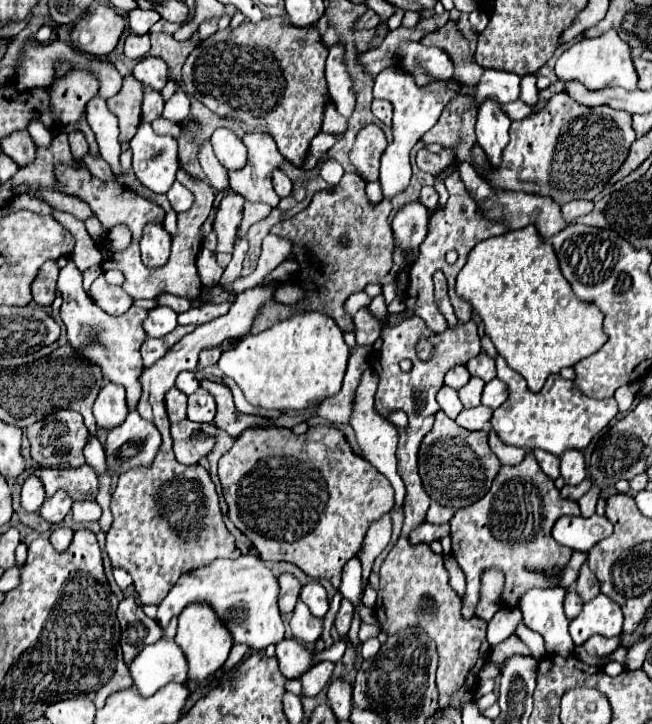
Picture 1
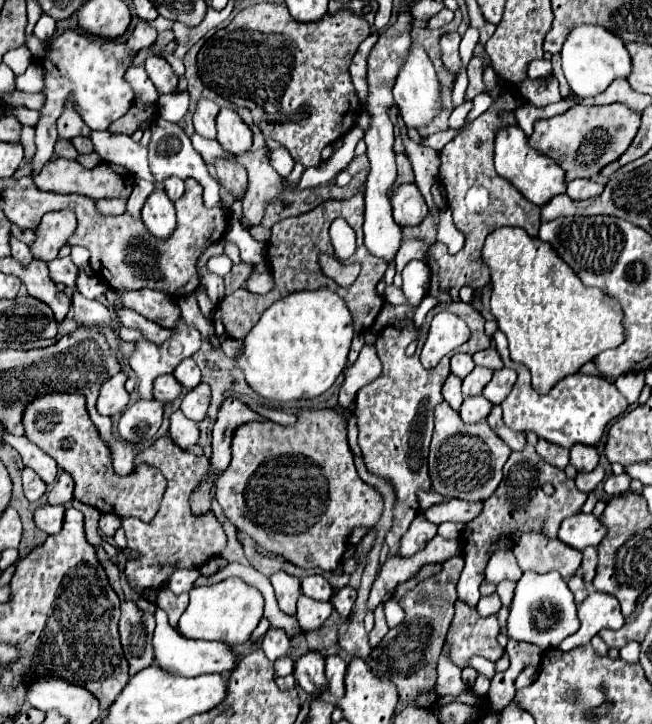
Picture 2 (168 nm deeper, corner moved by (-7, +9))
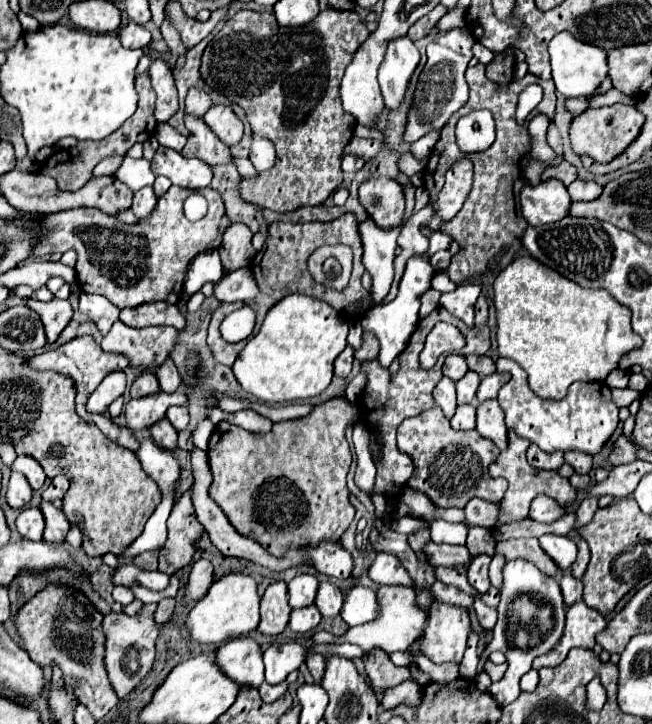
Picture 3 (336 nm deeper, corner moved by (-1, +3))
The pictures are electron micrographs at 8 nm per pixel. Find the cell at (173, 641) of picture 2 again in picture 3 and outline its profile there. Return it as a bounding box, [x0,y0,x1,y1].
[216,637,264,687]

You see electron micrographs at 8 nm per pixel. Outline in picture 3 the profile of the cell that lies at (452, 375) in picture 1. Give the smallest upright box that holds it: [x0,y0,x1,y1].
[442,355,468,381]

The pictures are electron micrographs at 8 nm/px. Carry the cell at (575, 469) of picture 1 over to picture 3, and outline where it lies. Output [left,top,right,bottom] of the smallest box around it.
[566,451,592,473]

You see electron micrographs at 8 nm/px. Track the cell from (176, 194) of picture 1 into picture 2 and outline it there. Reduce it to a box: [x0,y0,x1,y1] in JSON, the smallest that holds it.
[164,177,186,201]

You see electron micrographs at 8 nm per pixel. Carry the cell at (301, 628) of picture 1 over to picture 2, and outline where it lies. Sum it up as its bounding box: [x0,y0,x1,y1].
[296,595,334,631]

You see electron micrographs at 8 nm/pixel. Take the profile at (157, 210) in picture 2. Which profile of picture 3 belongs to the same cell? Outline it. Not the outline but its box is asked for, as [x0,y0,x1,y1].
[130,187,156,219]

